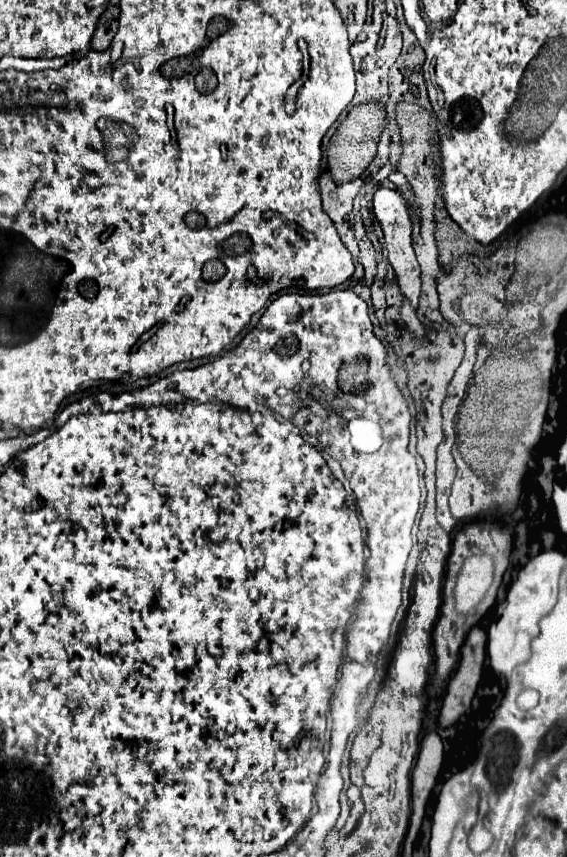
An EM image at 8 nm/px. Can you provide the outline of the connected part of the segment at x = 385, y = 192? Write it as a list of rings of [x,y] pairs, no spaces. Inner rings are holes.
[[[380,187],[374,193],[374,217],[378,219],[382,231],[384,231],[384,241],[386,241],[386,249],[388,249],[388,261],[394,267],[396,273],[396,281],[400,287],[402,297],[406,299],[404,303],[408,307],[400,307],[400,317],[406,323],[406,329],[410,333],[414,333],[418,339],[426,337],[426,327],[420,323],[416,309],[418,309],[418,299],[420,299],[420,265],[416,261],[414,249],[412,249],[412,217],[408,211],[408,203],[404,199],[404,195],[396,189],[388,189],[388,187]]]

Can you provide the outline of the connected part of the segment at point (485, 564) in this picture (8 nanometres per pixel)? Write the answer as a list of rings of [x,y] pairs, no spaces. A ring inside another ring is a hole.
[[[474,555],[464,561],[460,567],[454,599],[456,611],[460,615],[468,615],[486,595],[494,577],[494,561],[490,555]]]

